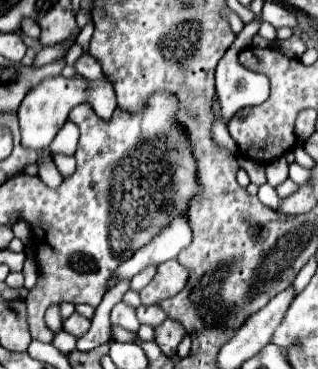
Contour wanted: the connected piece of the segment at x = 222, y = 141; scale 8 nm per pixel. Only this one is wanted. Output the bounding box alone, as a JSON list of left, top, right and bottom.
[212,95,238,157]

